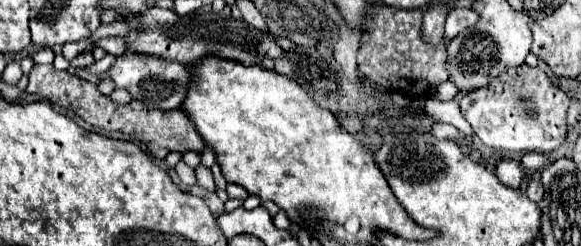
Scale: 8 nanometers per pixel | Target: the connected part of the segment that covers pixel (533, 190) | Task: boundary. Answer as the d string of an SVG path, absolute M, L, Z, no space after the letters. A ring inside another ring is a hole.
M529 177L529 183L527 183L527 197L529 197L531 201L535 201L535 203L541 201L541 197L543 197L543 185L541 185L541 181L535 181L535 179Z

